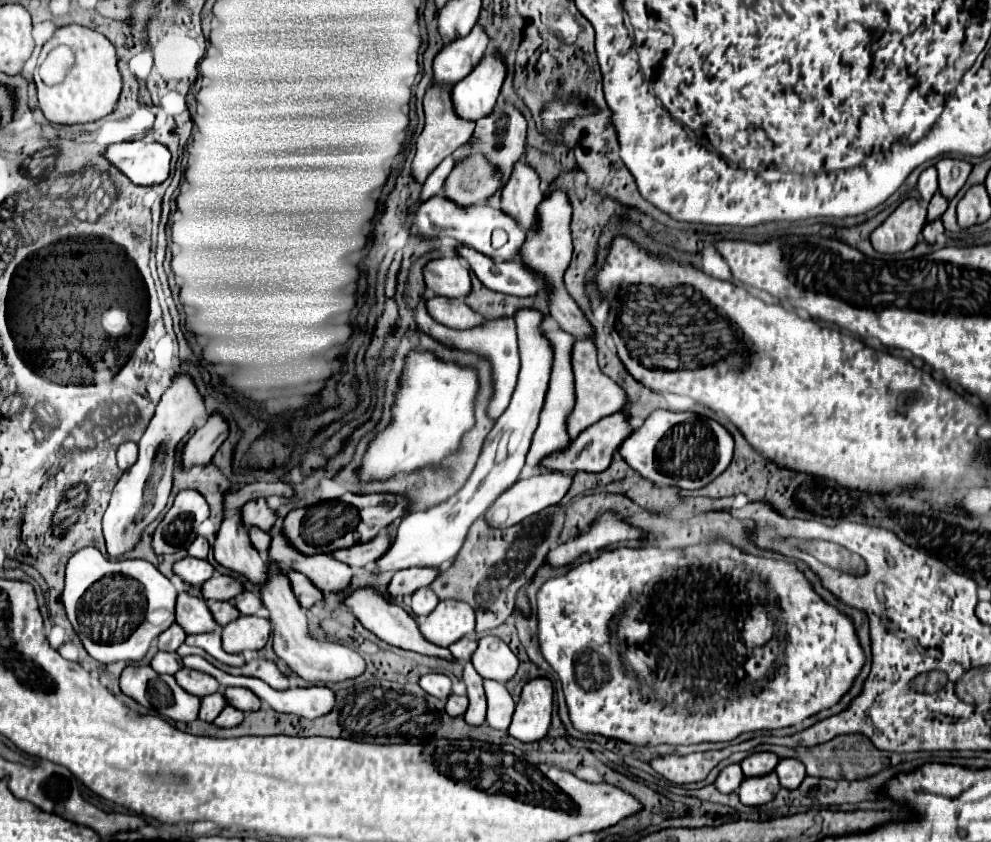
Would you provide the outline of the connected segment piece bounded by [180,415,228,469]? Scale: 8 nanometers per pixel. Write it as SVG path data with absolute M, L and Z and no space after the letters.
M212 415L206 421L206 425L202 429L196 429L196 433L182 447L180 455L182 469L208 465L226 437L228 437L226 421L220 415Z

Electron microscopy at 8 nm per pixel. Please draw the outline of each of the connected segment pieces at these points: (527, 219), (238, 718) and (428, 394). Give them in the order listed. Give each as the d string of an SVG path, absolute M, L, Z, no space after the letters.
M522 159L514 163L510 181L502 189L502 211L518 221L518 225L530 231L538 223L538 203L544 199L540 191L538 173Z
M226 705L226 707L222 709L222 713L214 719L214 725L216 725L216 727L236 727L236 725L242 723L242 719L244 719L244 713L242 713L242 711Z
M412 351L406 359L400 385L402 389L394 409L394 425L374 439L364 455L364 465L360 471L362 481L388 479L400 471L416 471L424 465L438 463L458 447L458 441L474 425L474 395L478 389L474 369L442 363L432 353Z

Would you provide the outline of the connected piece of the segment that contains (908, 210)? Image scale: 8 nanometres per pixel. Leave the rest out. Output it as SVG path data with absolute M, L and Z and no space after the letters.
M918 199L902 201L896 211L872 231L870 241L878 253L904 253L912 249L926 223L926 207Z

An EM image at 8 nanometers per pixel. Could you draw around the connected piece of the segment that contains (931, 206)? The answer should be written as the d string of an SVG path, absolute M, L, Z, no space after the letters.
M936 193L936 195L932 197L932 201L928 203L928 221L930 221L930 219L938 219L938 217L946 211L946 207L948 207L948 199L946 199L944 195Z

